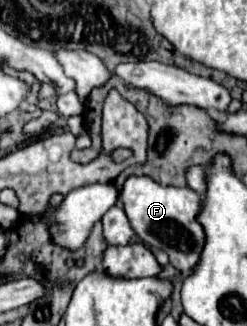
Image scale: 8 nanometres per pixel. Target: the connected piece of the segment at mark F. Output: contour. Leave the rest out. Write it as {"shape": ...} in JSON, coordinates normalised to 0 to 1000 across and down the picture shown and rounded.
{"shape":[[[526,537],[502,555],[478,610],[502,629],[502,653],[559,739],[607,764],[656,764],[688,788],[688,813],[721,831],[769,831],[802,807],[826,752],[818,690],[794,678],[802,592],[753,574],[664,574],[599,537]]]}

